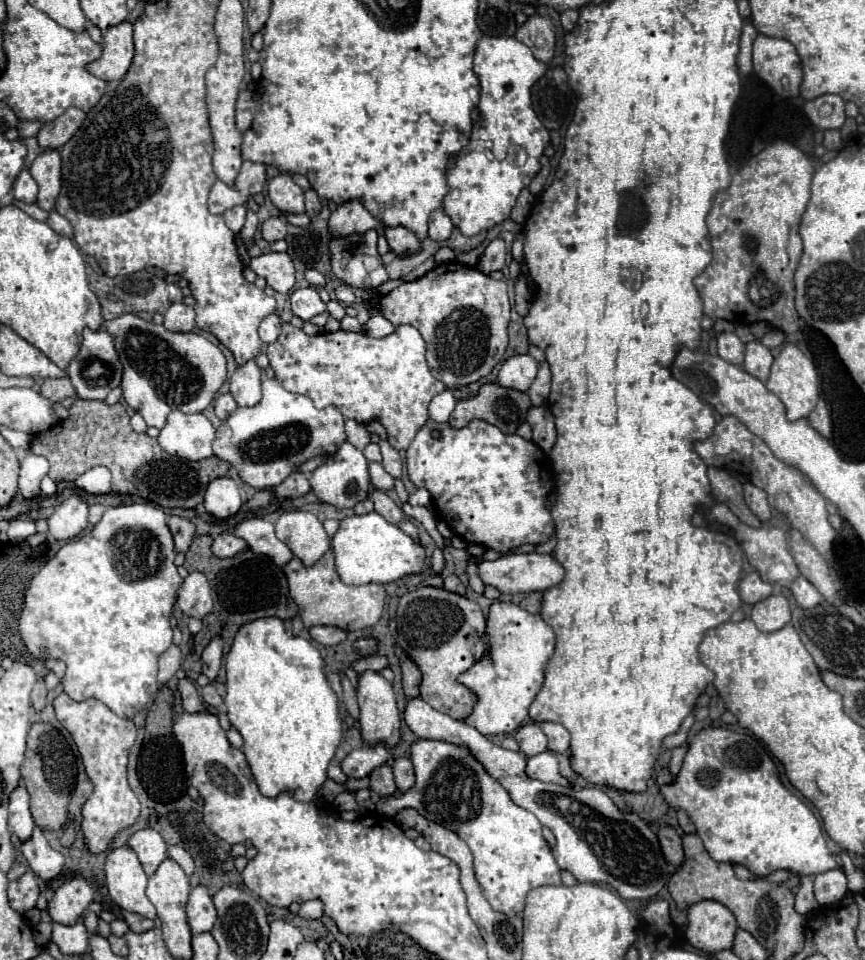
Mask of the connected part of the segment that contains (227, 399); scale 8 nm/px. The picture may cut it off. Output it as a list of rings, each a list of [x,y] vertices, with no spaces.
[[[221,394],[221,396],[217,396],[217,400],[215,400],[215,414],[217,414],[217,418],[225,420],[235,408],[237,408],[237,404],[235,404],[235,400],[231,398],[231,394]]]

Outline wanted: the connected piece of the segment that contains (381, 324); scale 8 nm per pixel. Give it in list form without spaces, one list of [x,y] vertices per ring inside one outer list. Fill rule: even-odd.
[[[371,311],[369,322],[363,326],[363,330],[373,338],[383,338],[383,336],[389,336],[395,330],[395,326],[387,322],[379,311]]]

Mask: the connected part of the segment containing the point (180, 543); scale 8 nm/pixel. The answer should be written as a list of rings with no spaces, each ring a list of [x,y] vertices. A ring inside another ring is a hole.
[[[171,516],[169,518],[169,530],[173,534],[175,540],[175,550],[177,552],[187,552],[191,546],[191,540],[195,536],[195,524],[187,518],[179,518],[179,516]]]

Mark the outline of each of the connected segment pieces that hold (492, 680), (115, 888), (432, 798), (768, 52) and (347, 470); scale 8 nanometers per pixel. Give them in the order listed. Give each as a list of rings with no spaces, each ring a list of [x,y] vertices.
[[[495,600],[487,614],[483,640],[485,652],[481,660],[457,678],[477,696],[465,724],[477,728],[483,736],[511,734],[521,728],[531,702],[545,682],[545,666],[555,652],[555,632],[539,614],[529,614],[513,602]]]
[[[127,846],[115,848],[105,860],[105,884],[111,900],[127,912],[141,914],[143,918],[155,920],[155,908],[145,896],[147,878],[135,856]]]
[[[417,740],[411,744],[411,762],[415,768],[415,786],[401,796],[379,800],[377,812],[387,818],[393,818],[397,812],[401,812],[405,808],[413,808],[423,818],[453,830],[471,848],[471,854],[475,858],[477,882],[481,884],[481,890],[483,890],[487,902],[495,910],[503,912],[507,916],[521,914],[525,908],[525,896],[529,890],[539,888],[539,886],[559,886],[561,884],[561,870],[555,864],[555,858],[553,858],[547,842],[543,840],[539,820],[531,812],[527,812],[511,802],[511,798],[503,790],[503,786],[495,778],[489,776],[489,772],[479,764],[479,760],[469,752],[469,748],[455,746],[455,744],[449,744],[443,740]]]
[[[757,36],[753,42],[753,70],[781,98],[799,96],[801,60],[787,40]]]
[[[345,442],[333,460],[319,466],[311,476],[311,488],[321,502],[333,504],[335,508],[353,508],[357,502],[363,502],[369,496],[369,470],[367,460],[359,448]]]

